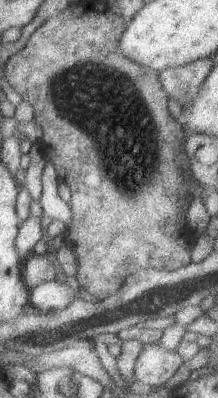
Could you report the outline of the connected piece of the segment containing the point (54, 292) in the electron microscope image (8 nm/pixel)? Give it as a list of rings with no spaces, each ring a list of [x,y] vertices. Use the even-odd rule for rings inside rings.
[[[53,278],[30,289],[29,304],[39,313],[55,312],[67,308],[76,299],[75,296],[66,282],[61,283]]]

